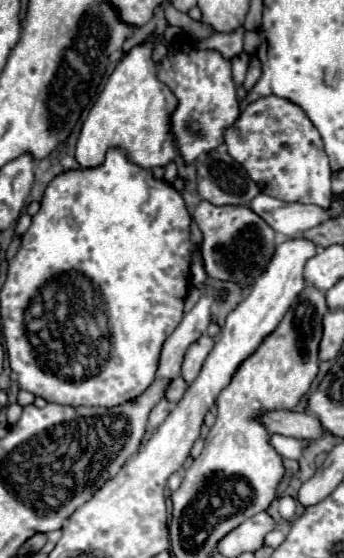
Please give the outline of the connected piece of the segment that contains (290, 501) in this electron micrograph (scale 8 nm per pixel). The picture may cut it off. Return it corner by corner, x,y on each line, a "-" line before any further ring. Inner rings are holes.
281,497
279,499
279,513
281,513
281,517
285,519
285,521
289,521
289,519
293,519
293,515
295,515
295,499
293,497

